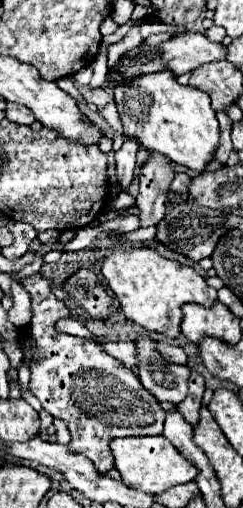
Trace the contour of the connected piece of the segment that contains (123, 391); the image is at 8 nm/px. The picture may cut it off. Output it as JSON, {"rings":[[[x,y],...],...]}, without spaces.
{"rings":[[[40,273],[22,281],[22,287],[32,297],[32,321],[26,333],[34,339],[36,353],[30,359],[30,389],[52,417],[60,417],[72,441],[68,449],[76,455],[88,457],[100,475],[114,467],[110,443],[116,437],[132,435],[162,435],[164,409],[148,393],[140,379],[118,359],[110,357],[100,343],[58,333],[54,323],[60,317],[70,317],[68,307],[50,291],[50,281]]]}

